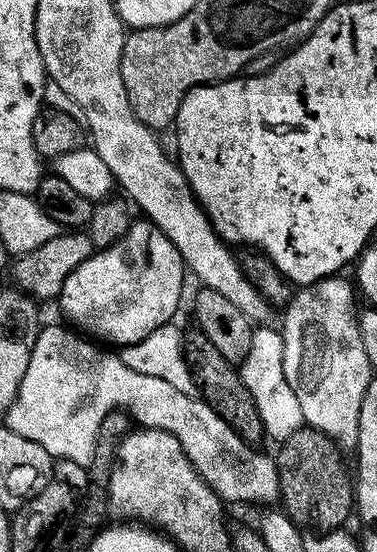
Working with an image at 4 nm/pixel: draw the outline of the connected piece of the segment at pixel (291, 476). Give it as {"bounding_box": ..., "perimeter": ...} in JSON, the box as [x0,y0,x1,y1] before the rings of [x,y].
{"bounding_box":[274,426,353,532],"perimeter":[[[302,426],[297,433],[293,433],[278,444],[279,452],[274,452],[275,468],[279,471],[279,499],[282,510],[300,528],[315,527],[316,532],[337,531],[344,526],[343,523],[350,515],[353,515],[353,485],[347,481],[347,475],[343,472],[343,463],[339,460],[341,451],[336,444],[331,442],[328,435],[322,435],[309,426]]]}

